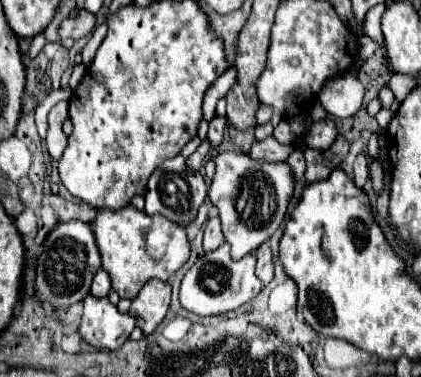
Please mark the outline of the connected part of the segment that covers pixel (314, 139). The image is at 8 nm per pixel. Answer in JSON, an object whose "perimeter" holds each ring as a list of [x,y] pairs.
{"perimeter":[[[321,119],[311,125],[305,141],[311,149],[329,149],[331,143],[337,137],[337,129],[333,133],[333,121],[331,119]]]}

